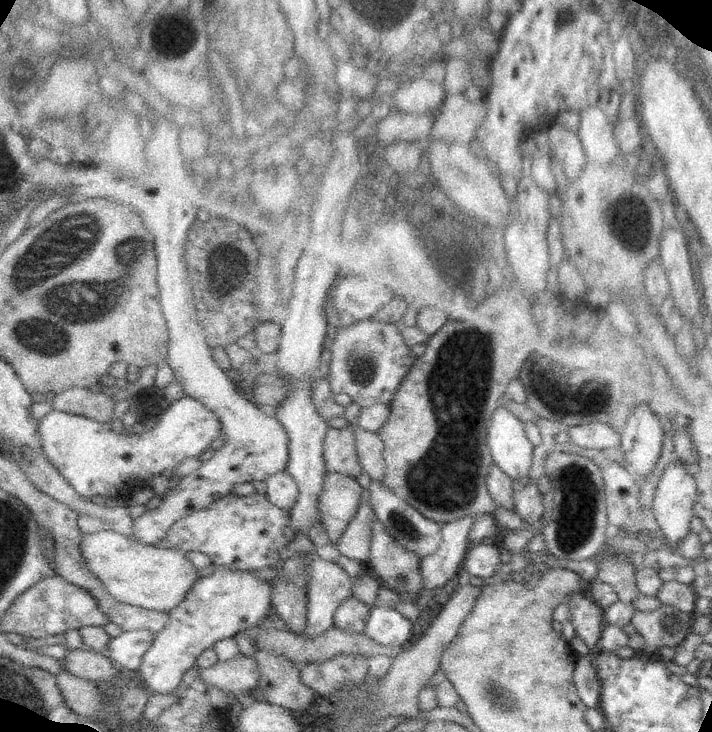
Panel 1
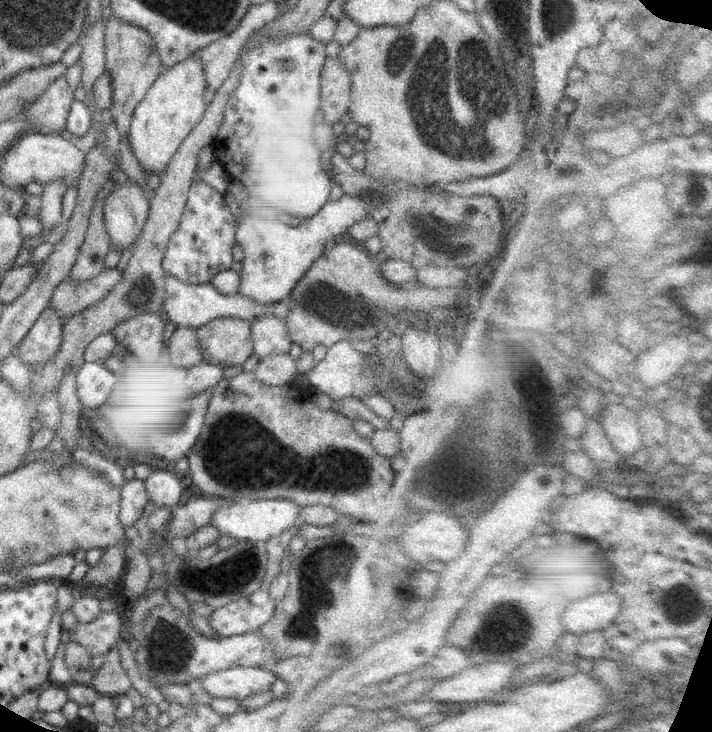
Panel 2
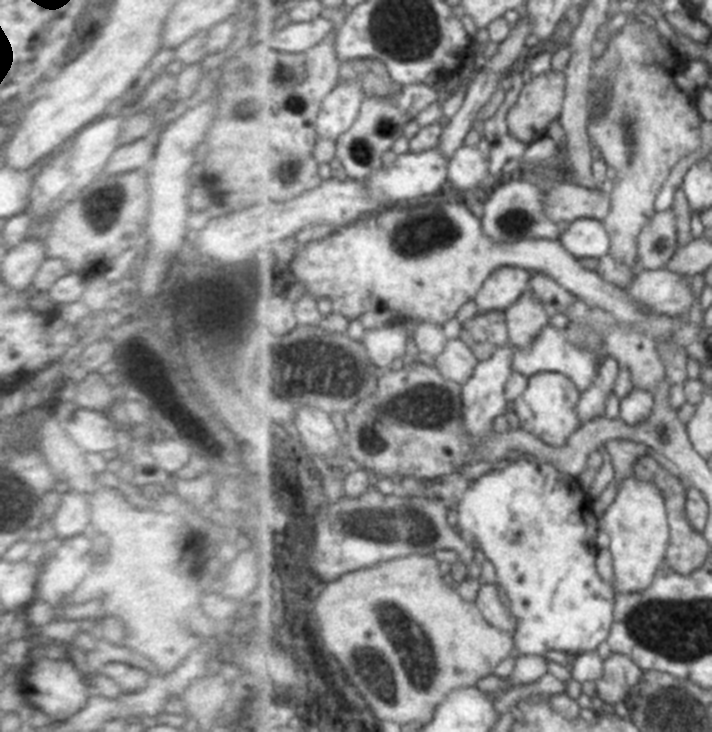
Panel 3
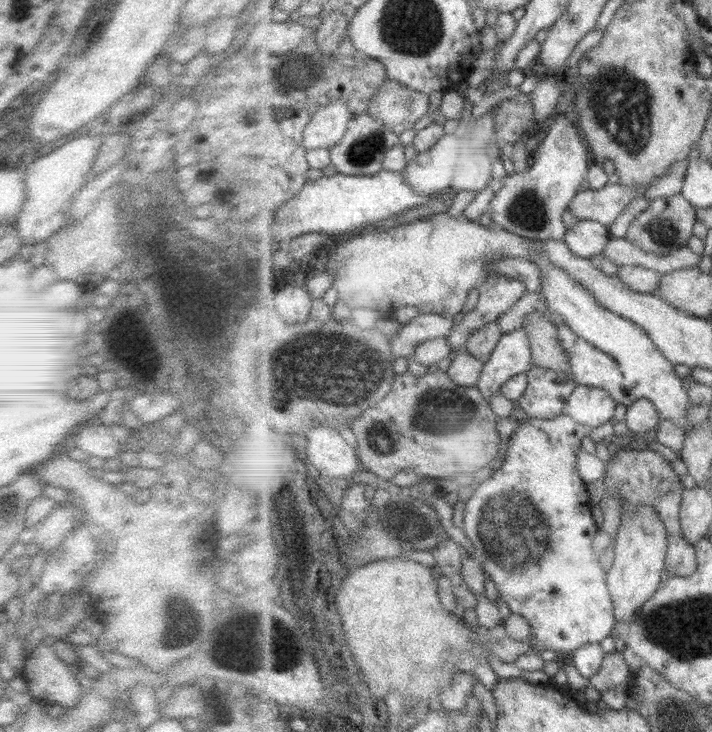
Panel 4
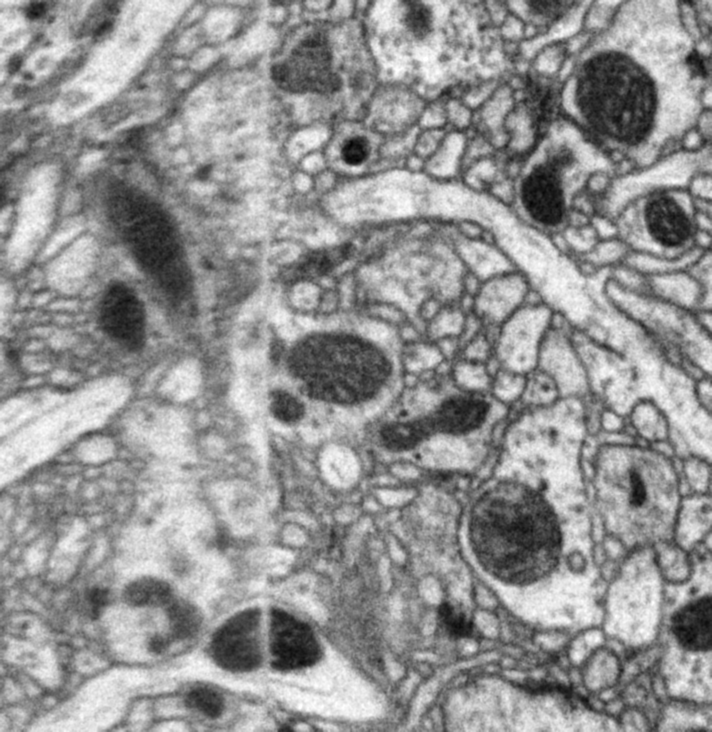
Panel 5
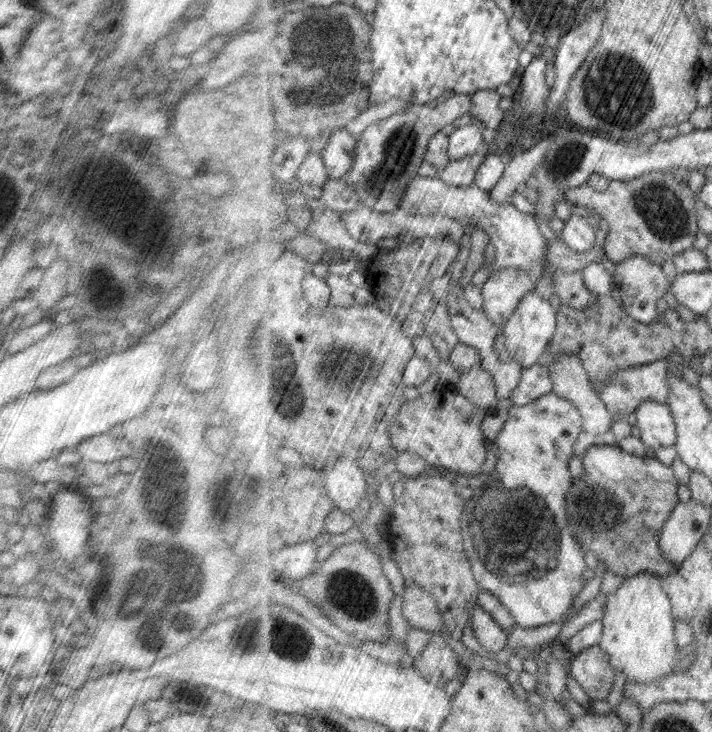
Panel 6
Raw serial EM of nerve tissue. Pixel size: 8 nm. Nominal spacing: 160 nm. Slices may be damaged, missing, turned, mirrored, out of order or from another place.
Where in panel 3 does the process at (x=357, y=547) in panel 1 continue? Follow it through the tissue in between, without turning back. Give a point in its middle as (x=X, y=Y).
(x=526, y=317)

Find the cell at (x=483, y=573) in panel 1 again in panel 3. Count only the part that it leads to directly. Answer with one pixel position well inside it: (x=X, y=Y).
(x=468, y=168)

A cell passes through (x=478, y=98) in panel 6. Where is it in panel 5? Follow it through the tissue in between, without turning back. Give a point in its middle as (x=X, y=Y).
(x=490, y=120)

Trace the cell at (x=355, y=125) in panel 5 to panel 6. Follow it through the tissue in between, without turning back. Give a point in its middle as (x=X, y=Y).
(x=339, y=158)

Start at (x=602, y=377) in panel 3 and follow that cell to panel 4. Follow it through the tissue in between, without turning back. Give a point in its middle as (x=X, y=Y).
(x=532, y=527)

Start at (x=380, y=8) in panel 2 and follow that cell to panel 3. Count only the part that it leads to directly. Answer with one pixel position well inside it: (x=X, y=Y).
(x=468, y=715)

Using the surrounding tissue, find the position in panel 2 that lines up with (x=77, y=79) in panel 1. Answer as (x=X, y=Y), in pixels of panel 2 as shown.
(x=655, y=100)

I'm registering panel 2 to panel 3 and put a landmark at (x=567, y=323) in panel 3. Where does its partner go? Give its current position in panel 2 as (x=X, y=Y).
(x=147, y=312)

